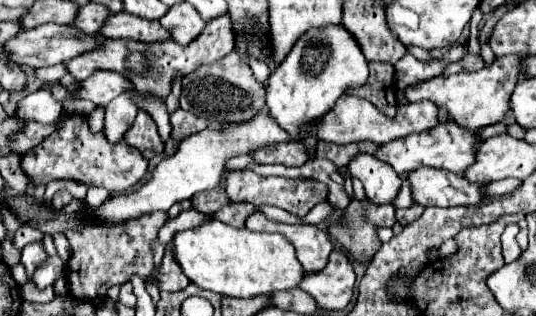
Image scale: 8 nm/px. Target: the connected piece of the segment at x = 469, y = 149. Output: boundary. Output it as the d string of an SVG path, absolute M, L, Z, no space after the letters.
M447 119L445 123L439 123L439 127L431 127L431 131L423 131L423 135L407 135L407 139L395 139L391 143L381 145L375 157L389 163L399 175L411 173L425 165L441 167L453 173L463 173L465 167L471 167L471 163L475 163L475 151L479 143L479 131L459 127L459 123Z

